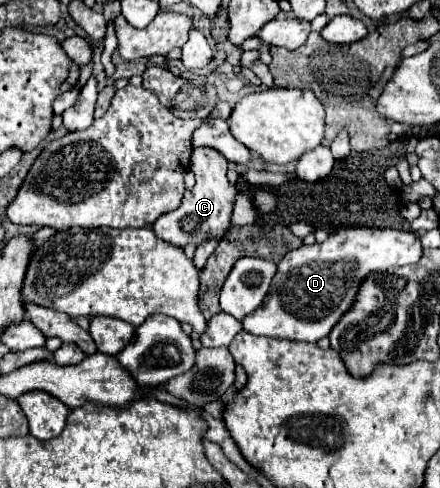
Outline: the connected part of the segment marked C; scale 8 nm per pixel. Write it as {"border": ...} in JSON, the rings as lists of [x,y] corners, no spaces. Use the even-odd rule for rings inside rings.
{"border":[[[210,147],[194,149],[190,159],[190,171],[196,175],[196,185],[184,193],[182,205],[176,211],[158,217],[158,221],[152,225],[156,237],[180,249],[184,249],[186,245],[200,245],[206,239],[224,237],[232,225],[232,209],[238,195],[236,185],[232,185],[226,177],[226,167],[228,167],[226,157],[222,157],[216,149]]]}

